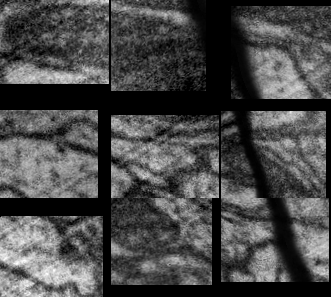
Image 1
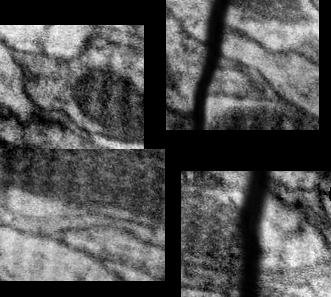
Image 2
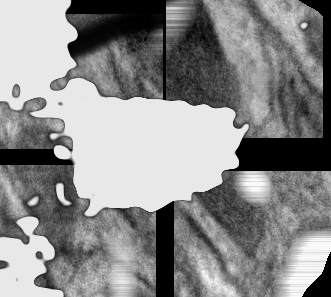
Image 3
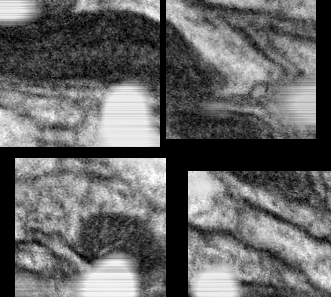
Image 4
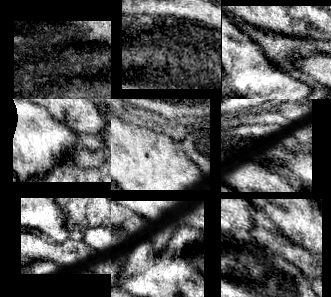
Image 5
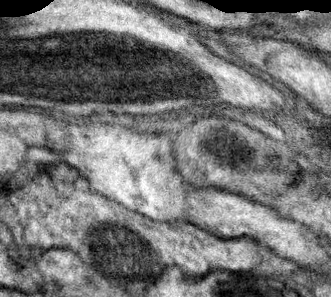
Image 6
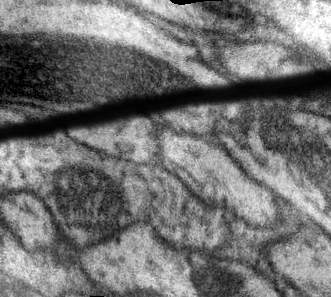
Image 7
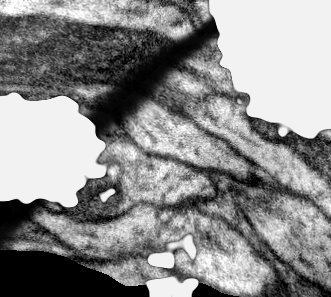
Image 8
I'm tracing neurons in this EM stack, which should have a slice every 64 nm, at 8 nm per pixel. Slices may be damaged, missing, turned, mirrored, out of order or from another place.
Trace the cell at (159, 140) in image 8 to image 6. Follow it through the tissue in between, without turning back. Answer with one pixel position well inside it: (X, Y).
(230, 216)

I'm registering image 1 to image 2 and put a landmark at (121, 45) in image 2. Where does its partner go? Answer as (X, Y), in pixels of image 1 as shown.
(138, 191)

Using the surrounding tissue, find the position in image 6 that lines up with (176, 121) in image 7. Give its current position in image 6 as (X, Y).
(191, 161)

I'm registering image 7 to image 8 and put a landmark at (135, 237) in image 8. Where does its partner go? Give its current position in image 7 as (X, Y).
(130, 260)

